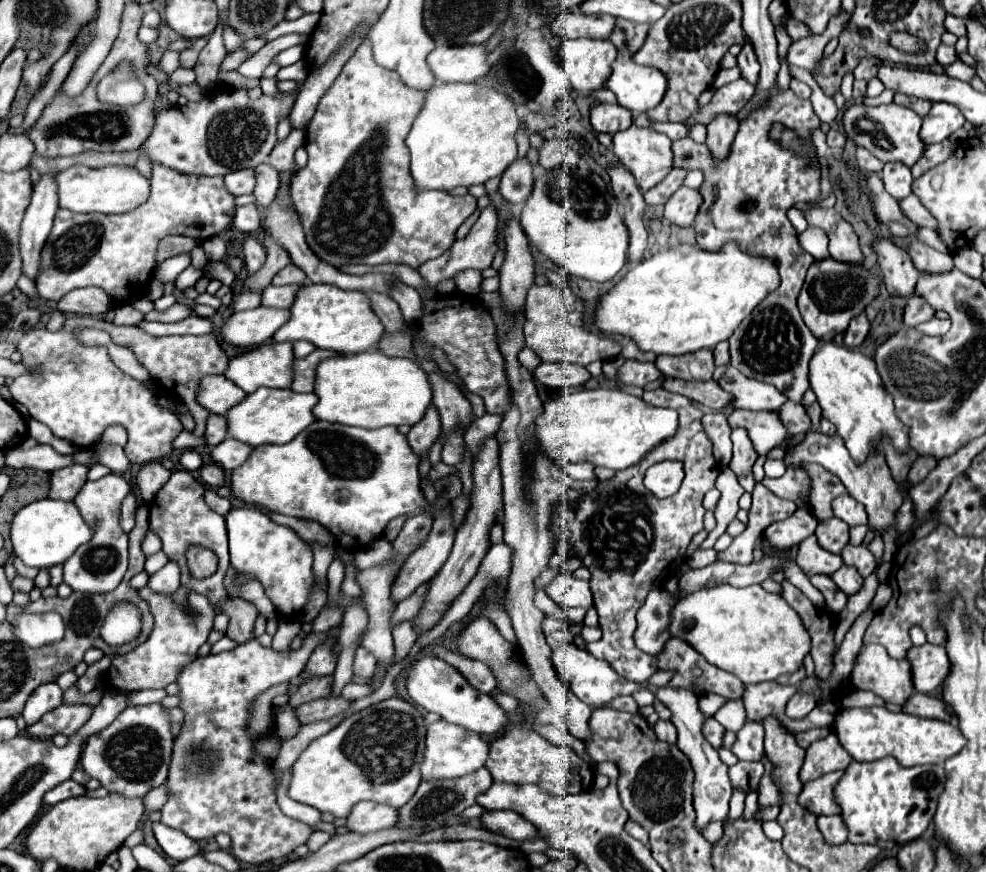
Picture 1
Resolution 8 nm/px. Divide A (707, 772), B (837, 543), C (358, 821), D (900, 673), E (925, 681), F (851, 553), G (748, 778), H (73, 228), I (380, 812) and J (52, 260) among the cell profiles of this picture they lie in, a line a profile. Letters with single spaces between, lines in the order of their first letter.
A
B
C I
D
E
F
G
H J

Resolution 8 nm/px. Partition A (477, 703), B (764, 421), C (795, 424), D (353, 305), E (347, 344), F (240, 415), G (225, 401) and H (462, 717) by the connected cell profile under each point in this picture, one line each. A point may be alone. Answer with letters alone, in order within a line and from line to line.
A H
B
C
D E
F
G

